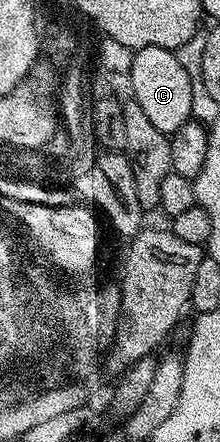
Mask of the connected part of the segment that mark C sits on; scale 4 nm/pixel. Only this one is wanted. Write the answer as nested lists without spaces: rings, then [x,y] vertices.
[[[148,46],[135,51],[128,83],[132,91],[132,98],[144,110],[144,114],[152,121],[156,130],[173,134],[180,130],[180,126],[192,119],[192,83],[186,70],[177,61],[177,54],[169,48]]]

